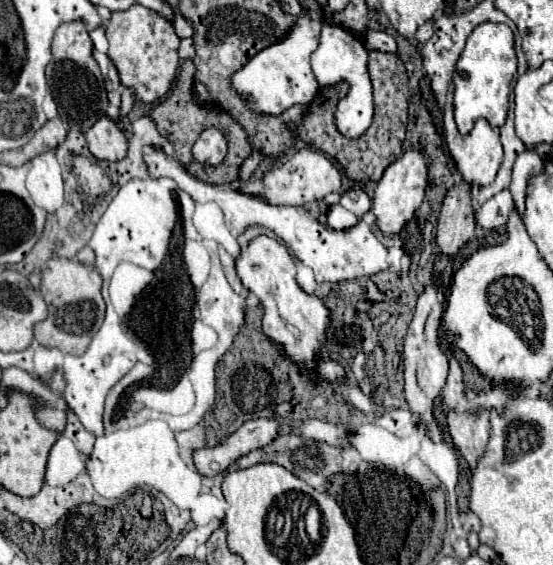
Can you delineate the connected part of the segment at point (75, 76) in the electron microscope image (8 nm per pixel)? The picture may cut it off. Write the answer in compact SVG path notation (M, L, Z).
M64 23L56 29L54 41L52 41L52 59L46 67L46 79L52 89L54 101L58 103L60 119L72 127L86 131L90 129L100 117L106 115L108 99L104 89L104 79L98 71L98 63L94 63L94 57L90 55L92 41L88 37L88 31L84 23Z

